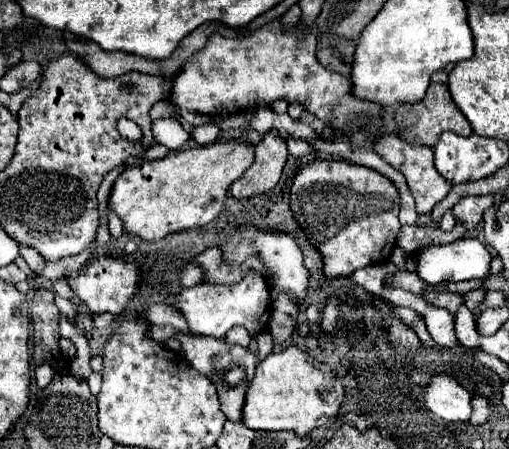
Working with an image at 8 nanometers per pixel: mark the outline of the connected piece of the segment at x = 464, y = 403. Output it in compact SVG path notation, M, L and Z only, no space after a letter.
M441 374L433 376L423 392L425 404L435 416L447 422L467 422L471 418L471 392L465 390L465 386L455 378Z

